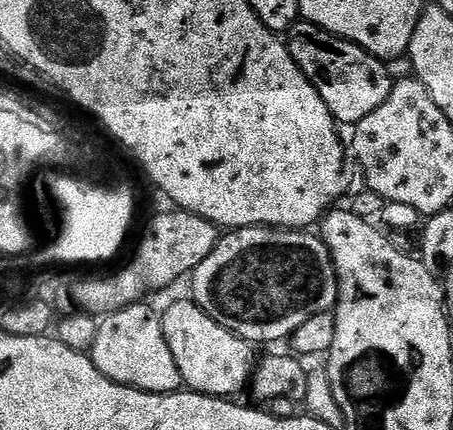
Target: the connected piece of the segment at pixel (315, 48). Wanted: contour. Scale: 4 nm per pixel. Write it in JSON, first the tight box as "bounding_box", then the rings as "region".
{"bounding_box":[288,19,395,127],"region":[[[299,19],[288,31],[288,48],[303,75],[311,81],[335,122],[347,127],[372,115],[392,91],[395,80],[389,75],[387,62],[374,57],[354,41],[346,41],[318,25]]]}

